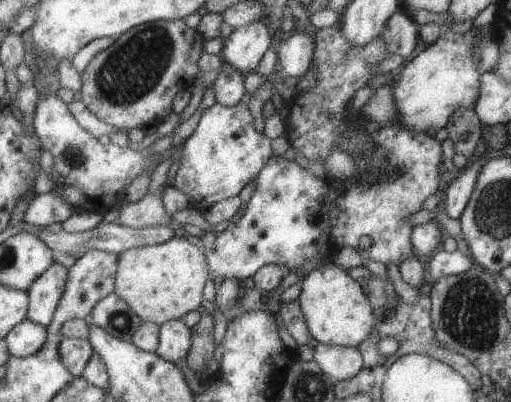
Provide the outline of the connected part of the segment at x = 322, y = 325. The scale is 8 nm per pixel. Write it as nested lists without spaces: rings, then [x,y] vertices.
[[[332,261],[323,262],[306,273],[297,301],[309,335],[317,343],[356,348],[373,329],[373,308],[362,287]]]

